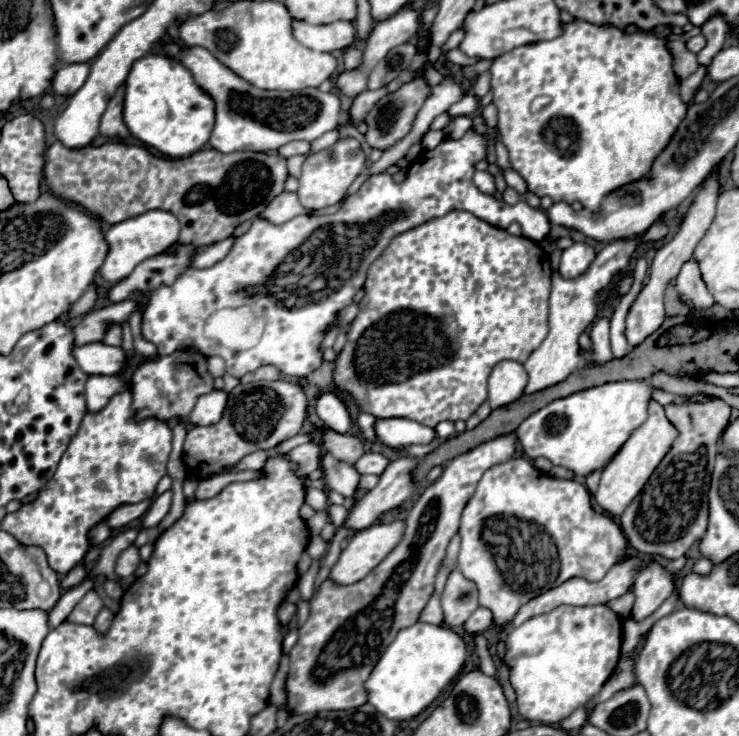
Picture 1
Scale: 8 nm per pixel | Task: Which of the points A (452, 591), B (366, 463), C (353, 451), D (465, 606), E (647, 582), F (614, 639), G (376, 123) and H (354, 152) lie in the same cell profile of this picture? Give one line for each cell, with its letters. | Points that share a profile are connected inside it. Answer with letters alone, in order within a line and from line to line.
A D
B
C
E
F
G
H

